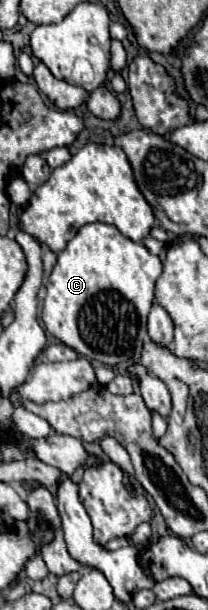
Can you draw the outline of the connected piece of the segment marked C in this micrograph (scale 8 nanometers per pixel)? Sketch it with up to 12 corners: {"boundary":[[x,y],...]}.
{"boundary":[[82,226],[46,282],[46,330],[116,366],[142,352],[162,262]]}

